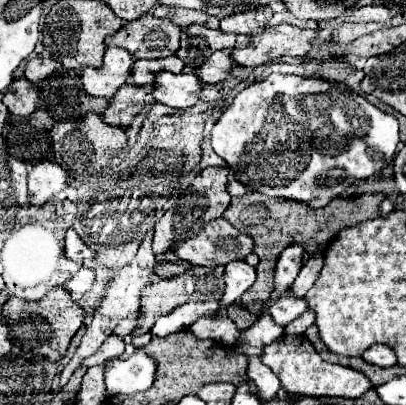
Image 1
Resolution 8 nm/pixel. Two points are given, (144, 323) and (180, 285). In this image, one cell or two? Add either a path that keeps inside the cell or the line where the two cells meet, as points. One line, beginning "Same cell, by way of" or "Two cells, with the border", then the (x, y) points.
Same cell, by way of (150, 312)

